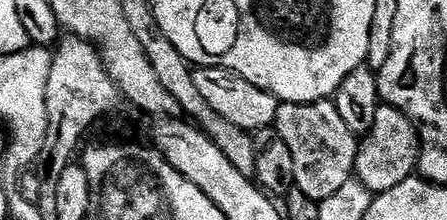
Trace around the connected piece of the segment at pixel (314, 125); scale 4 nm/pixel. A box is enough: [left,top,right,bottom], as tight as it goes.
[273,99,357,201]

